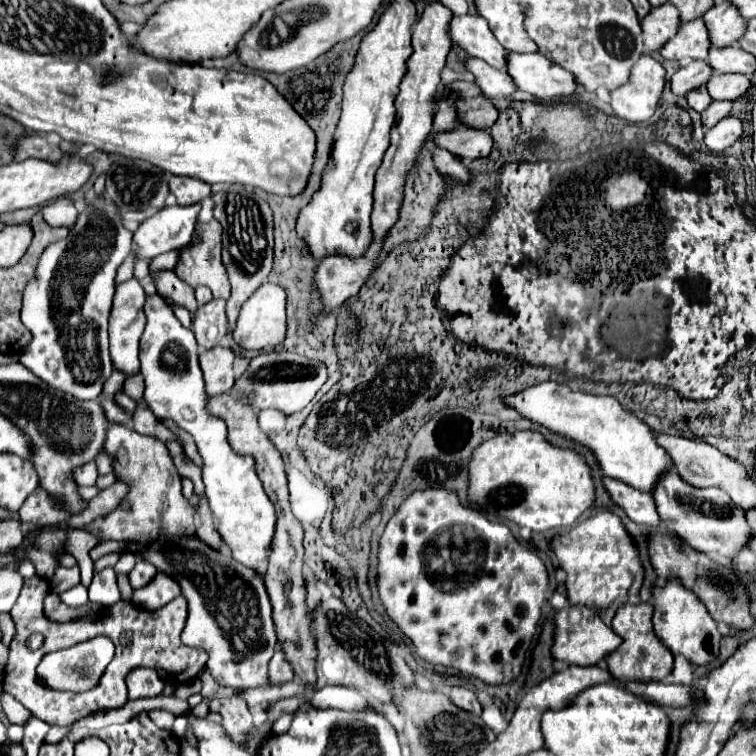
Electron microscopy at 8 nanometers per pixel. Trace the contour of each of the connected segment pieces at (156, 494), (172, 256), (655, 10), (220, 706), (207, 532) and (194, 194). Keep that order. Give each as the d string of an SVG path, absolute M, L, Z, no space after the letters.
M112 423L108 429L104 451L114 457L114 471L118 479L128 481L130 493L118 505L118 509L114 509L108 517L96 521L96 525L90 525L88 529L100 531L104 541L136 539L138 543L156 539L160 529L164 529L166 537L194 533L194 507L182 497L178 471L172 463L172 457L168 455L166 445L160 439L136 433L122 423Z
M174 249L174 251L168 251L168 253L162 253L160 257L152 259L152 265L150 265L150 271L156 273L156 269L174 269L178 259L180 259L180 253L182 249Z
M664 3L660 7L652 7L652 11L642 19L644 43L660 51L662 45L680 29L680 11L672 3Z
M226 697L226 699L212 699L210 701L210 713L220 715L220 725L226 729L230 739L238 745L244 745L248 739L250 729L254 727L252 715L248 705L238 697Z
M200 499L200 511L198 511L198 515L202 519L202 527L198 531L198 537L204 539L204 541L208 541L214 549L220 549L220 535L218 535L218 531L214 527L214 519L210 515L206 499Z
M170 177L170 191L176 195L178 205L192 205L210 195L210 187L196 177Z

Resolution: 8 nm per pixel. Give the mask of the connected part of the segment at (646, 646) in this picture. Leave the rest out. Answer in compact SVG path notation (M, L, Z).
M626 603L616 611L612 619L612 629L620 633L624 643L614 653L610 653L606 661L608 661L610 673L624 683L626 681L662 681L672 671L674 657L668 651L668 647L656 637L652 615L654 615L654 607L650 603L636 603L636 605Z

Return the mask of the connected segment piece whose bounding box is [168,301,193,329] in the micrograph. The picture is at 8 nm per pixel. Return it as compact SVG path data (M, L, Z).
M168 301L168 305L170 305L172 309L174 309L174 314L182 323L182 325L190 329L192 327L192 320L193 320L192 313L190 313L188 309L184 309L184 307L178 307L178 305L174 305L172 301Z

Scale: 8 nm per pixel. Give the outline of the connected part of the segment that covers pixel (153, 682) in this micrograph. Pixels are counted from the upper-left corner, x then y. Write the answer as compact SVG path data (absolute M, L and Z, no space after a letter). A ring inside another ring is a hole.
M132 669L128 673L128 699L140 697L154 697L160 695L164 689L164 681L156 673L156 669Z

